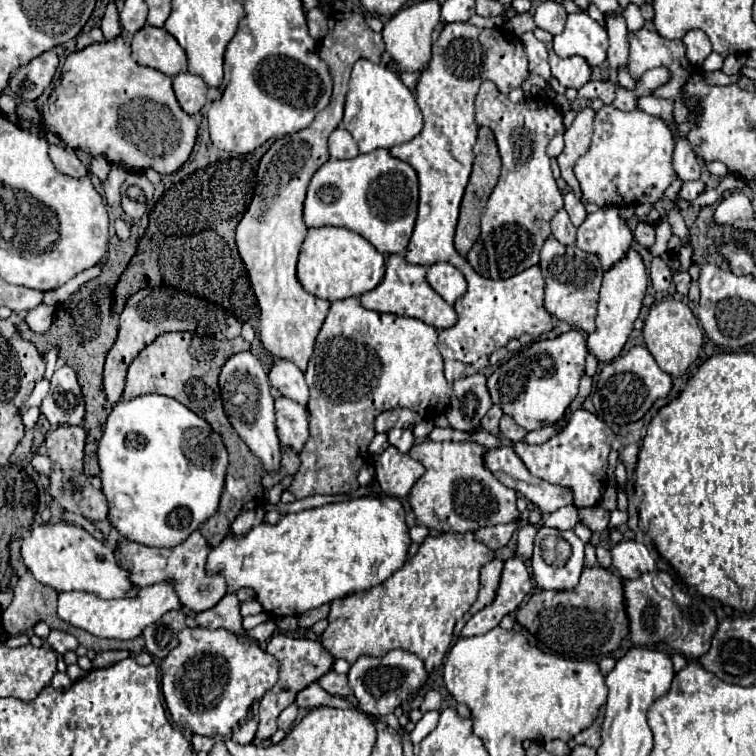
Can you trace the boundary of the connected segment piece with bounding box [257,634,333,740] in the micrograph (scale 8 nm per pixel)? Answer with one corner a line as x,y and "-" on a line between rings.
275,634
267,642
267,652
273,654
279,660
279,680
277,684
263,696
261,708
259,708
259,730
257,738
265,740
277,732
277,716
281,714
283,708
287,708
291,702
295,702
295,696
299,690
309,686
311,682
319,680
325,672
331,670
333,666
333,656
329,656
323,646
315,640
305,640
305,638
291,638
285,634

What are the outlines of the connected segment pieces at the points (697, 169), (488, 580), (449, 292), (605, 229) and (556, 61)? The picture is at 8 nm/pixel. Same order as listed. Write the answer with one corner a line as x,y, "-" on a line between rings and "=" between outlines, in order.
675,138
673,166
675,166
677,176
679,176
683,182
699,180
699,176
701,176
701,166
699,166
699,160
697,160
691,144
687,142
687,138
=
493,558
491,562
487,562
483,568
481,568
481,586
479,586
479,596
477,596
477,602
471,606
471,610
463,616
463,620
459,620
455,624
455,636
459,638
461,636
461,628
465,626
465,620
473,614
473,612
479,612
485,604
489,604
489,600
493,600
493,592
497,590
497,580
501,578
501,568
503,568
503,560
499,558
=
447,262
431,264
427,270
427,282
449,304
455,304
455,300
463,296
467,288
461,272
=
603,206
589,214
577,228
577,248
599,256
603,270
609,270
633,242
633,234
619,218
619,208
=
549,50
549,64
553,76
559,80
563,88
579,90
591,78
591,68
585,58
571,56
571,58
557,58
553,50

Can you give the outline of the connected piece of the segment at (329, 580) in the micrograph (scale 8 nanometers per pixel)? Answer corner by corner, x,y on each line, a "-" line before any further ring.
393,496
379,498
355,498
347,502
327,504
321,508
303,510
297,514
285,514
279,524
259,524
243,538
225,536
219,546
213,548
207,560
207,570
211,574
221,572
227,580
227,592
237,592
239,588
253,588
257,602
273,618
299,616
321,604
331,604
333,600
347,598
357,592
365,592
373,586
385,582
393,572
401,570
407,562
411,538
405,524
405,508
401,500

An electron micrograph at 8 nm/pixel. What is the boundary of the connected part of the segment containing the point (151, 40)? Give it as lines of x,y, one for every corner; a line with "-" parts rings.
143,26
131,42
133,58
149,68
155,68
167,76
177,76
187,70
187,56
179,42
165,30

